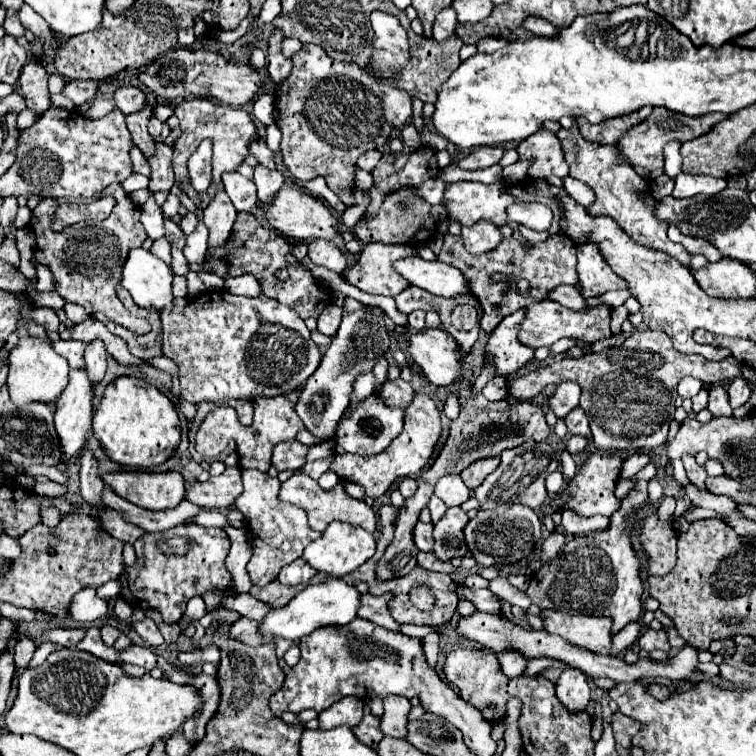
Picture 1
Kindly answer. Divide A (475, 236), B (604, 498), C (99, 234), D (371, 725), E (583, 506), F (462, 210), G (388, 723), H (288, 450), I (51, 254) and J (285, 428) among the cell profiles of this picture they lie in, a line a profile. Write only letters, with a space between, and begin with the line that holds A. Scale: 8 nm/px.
A
B E
C I
D
F
G
H
J

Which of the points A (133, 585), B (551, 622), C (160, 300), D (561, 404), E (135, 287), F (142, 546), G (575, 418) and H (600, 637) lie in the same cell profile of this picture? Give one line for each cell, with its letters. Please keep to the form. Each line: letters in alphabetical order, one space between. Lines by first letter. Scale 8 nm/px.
A F
B H
C E
D
G

